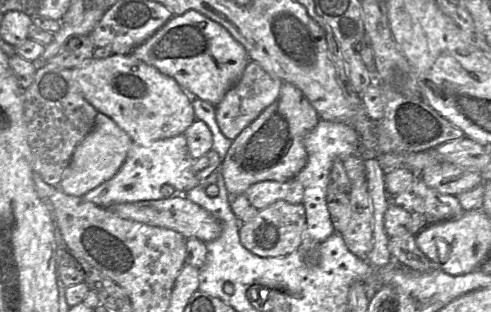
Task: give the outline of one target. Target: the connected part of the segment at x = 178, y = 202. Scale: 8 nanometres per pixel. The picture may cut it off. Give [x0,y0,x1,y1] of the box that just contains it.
[107,195,222,243]

